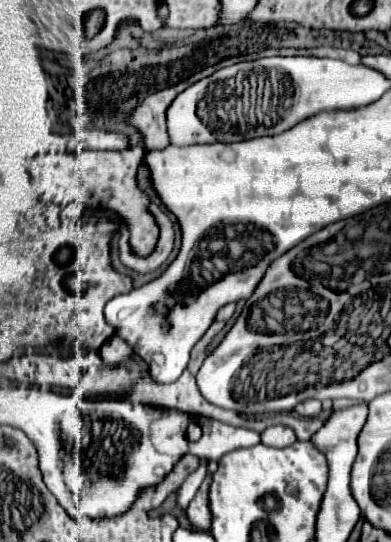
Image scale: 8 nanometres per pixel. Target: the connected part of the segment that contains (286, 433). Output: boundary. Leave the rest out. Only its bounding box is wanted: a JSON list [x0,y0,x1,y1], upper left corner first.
[260,425,296,447]

